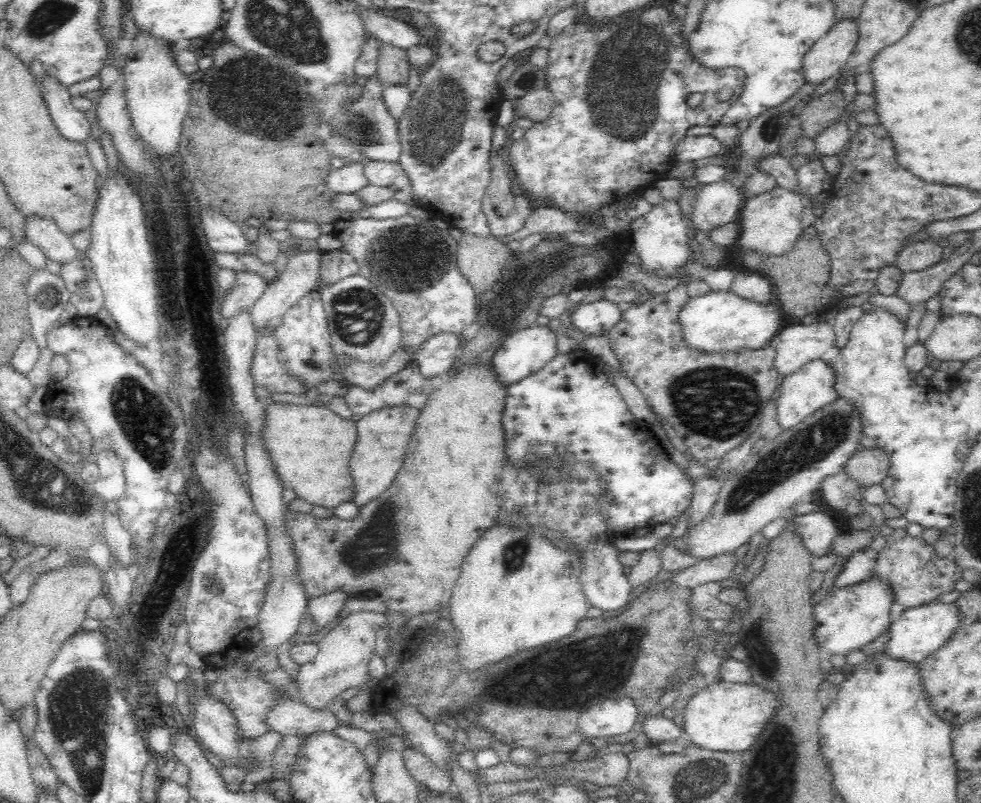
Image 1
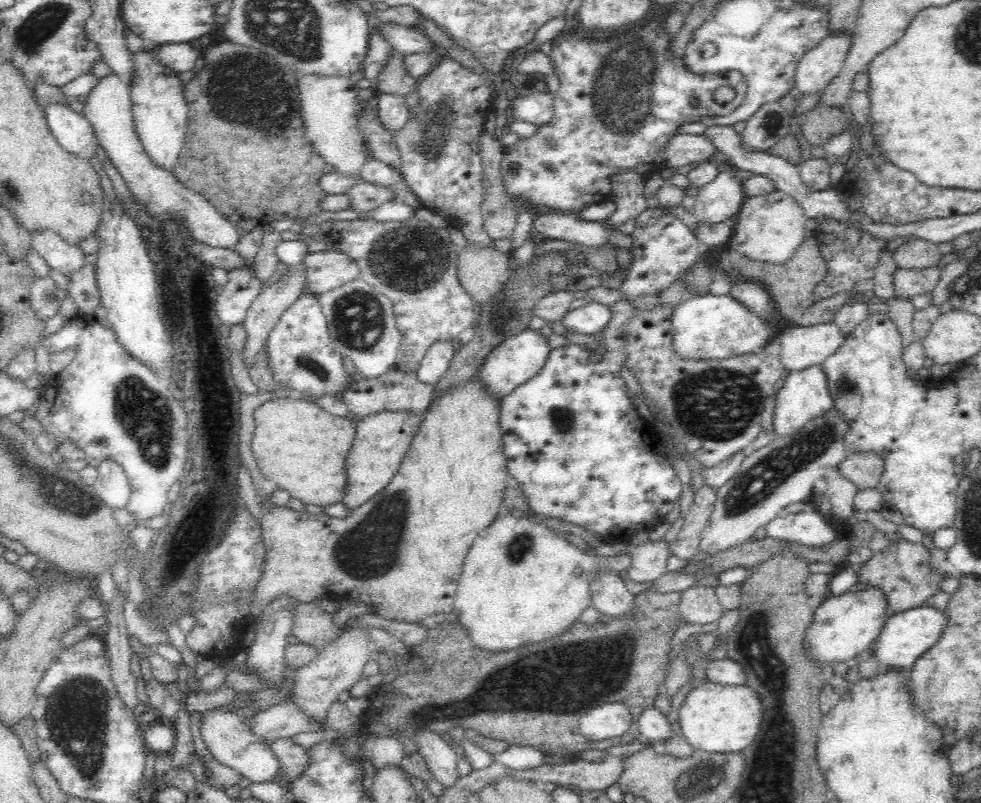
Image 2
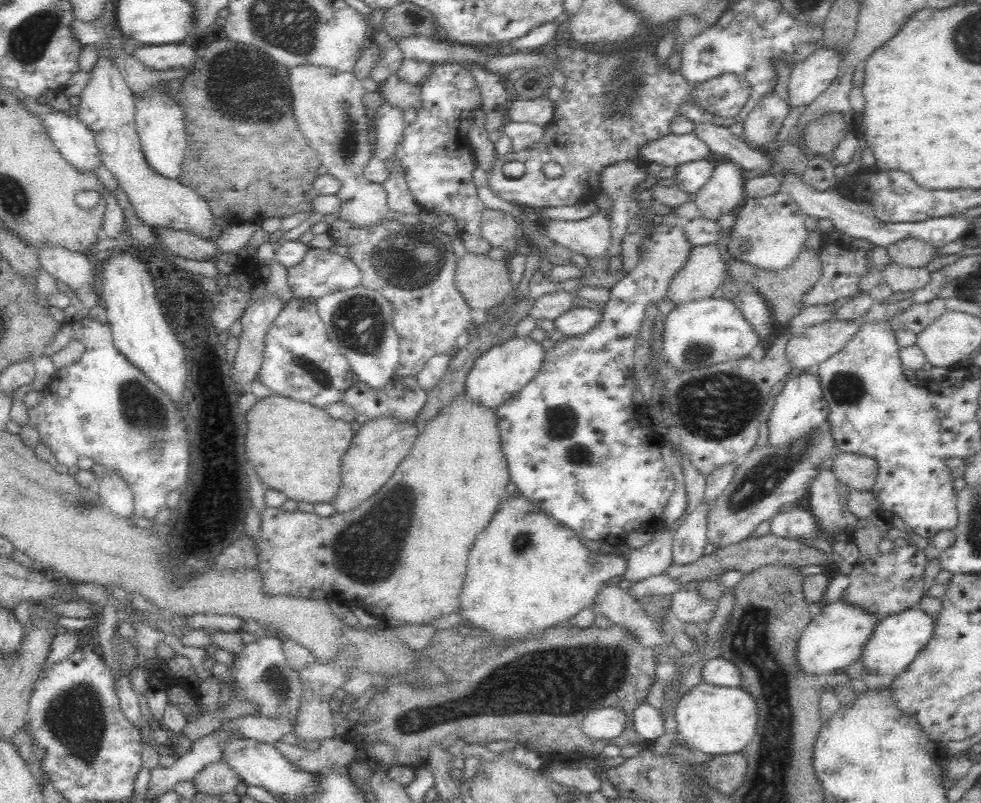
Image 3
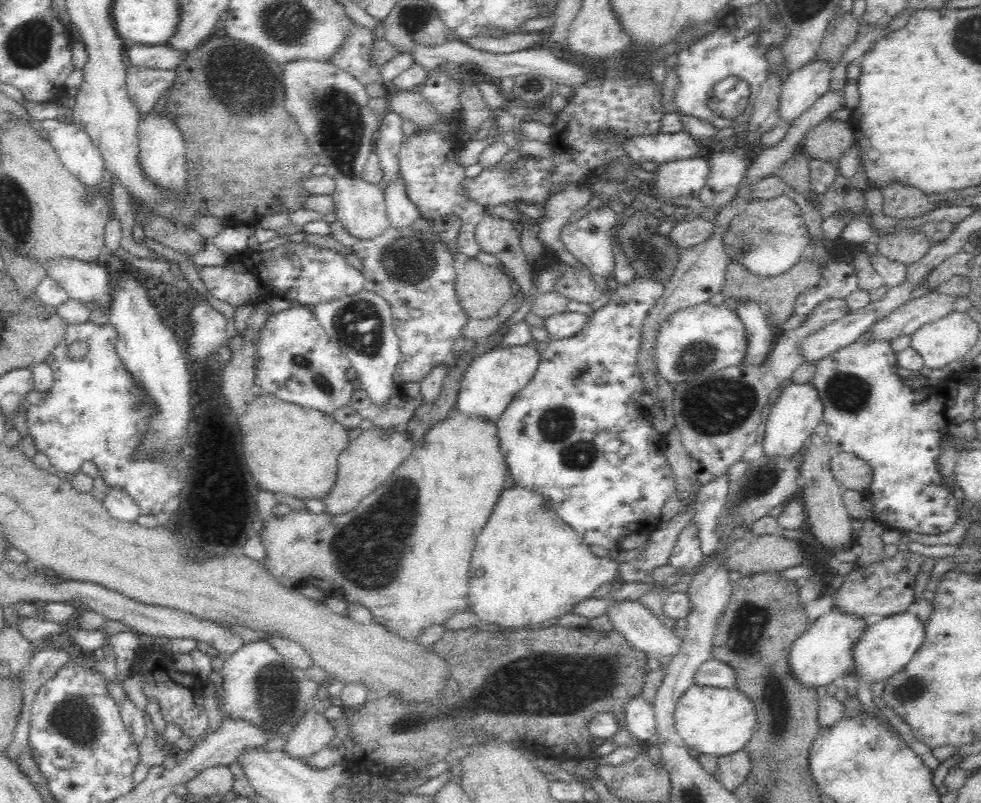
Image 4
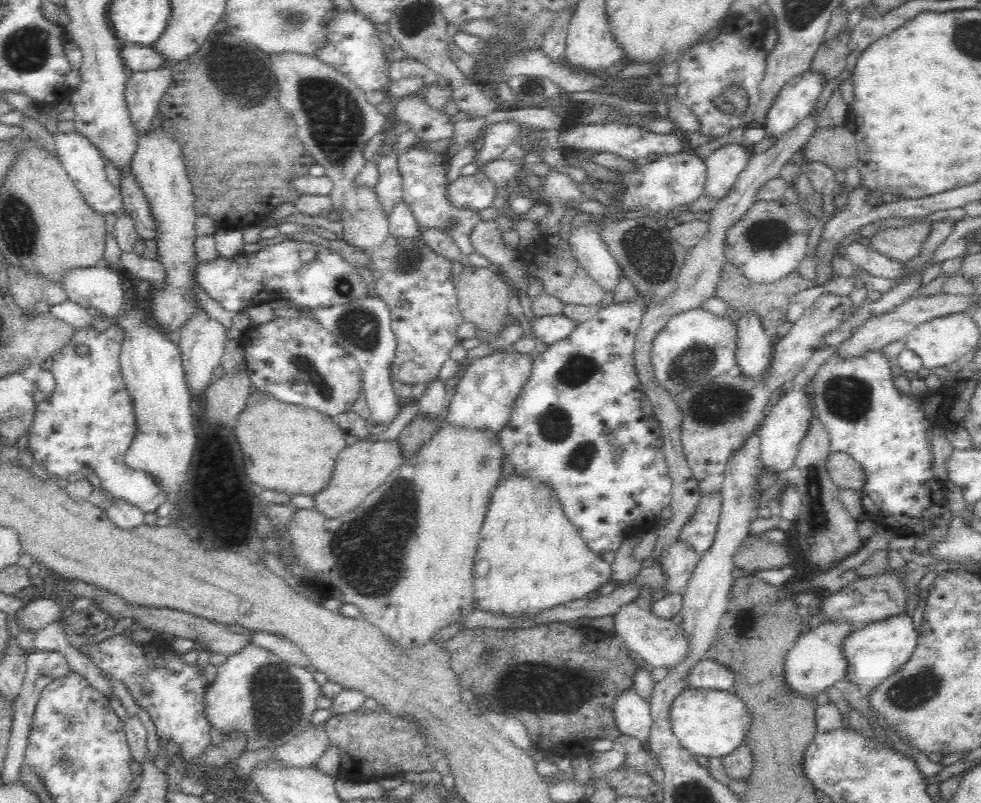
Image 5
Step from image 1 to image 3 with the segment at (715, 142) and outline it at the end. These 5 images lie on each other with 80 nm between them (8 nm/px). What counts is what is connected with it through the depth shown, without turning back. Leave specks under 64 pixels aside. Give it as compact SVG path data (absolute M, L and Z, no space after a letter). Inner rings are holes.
M670 133L668 136L642 148L647 162L657 162L662 166L675 166L705 160L710 154L709 146L696 133Z

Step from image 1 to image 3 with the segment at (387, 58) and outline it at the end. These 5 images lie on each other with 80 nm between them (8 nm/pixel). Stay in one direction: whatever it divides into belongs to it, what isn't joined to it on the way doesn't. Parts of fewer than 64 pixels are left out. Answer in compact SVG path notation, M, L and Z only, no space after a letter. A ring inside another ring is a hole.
M392 71L383 83L379 83L378 91L382 98L403 111L420 108L419 85L400 79L398 71Z

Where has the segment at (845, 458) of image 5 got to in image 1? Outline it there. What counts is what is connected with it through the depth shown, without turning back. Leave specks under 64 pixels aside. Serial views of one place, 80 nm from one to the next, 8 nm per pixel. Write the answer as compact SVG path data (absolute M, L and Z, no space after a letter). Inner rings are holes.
M863 448L848 460L845 471L865 488L881 484L891 468L890 456L880 448Z

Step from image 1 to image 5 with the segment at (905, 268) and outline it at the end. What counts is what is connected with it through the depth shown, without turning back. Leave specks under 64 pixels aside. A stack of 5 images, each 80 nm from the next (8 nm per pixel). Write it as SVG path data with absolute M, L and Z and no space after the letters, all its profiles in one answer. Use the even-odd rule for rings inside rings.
M916 222L904 228L890 228L874 234L874 239L870 239L871 248L891 261L906 263L920 256L930 230L931 225L927 222Z

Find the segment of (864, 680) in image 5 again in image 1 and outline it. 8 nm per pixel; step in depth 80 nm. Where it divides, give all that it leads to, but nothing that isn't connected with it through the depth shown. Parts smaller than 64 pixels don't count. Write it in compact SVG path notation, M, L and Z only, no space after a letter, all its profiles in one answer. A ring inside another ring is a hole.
M938 600L904 610L900 618L890 624L890 638L885 643L886 652L893 657L902 657L920 663L944 647L962 628L962 609L954 602Z

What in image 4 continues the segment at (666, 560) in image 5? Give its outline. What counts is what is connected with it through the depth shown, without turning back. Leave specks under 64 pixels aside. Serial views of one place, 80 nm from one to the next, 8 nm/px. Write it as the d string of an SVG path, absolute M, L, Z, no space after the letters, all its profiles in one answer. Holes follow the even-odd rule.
M695 518L688 522L688 526L684 526L678 534L670 560L668 564L689 571L695 564L703 559L700 546L700 526L695 522Z

